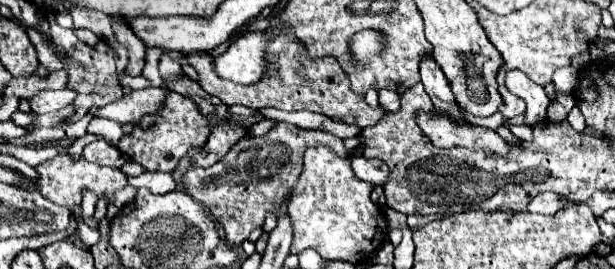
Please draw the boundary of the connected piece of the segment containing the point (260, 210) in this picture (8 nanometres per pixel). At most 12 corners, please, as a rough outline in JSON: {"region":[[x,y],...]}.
{"region":[[276,122],[182,188],[242,246],[284,204],[308,146],[342,144]]}

